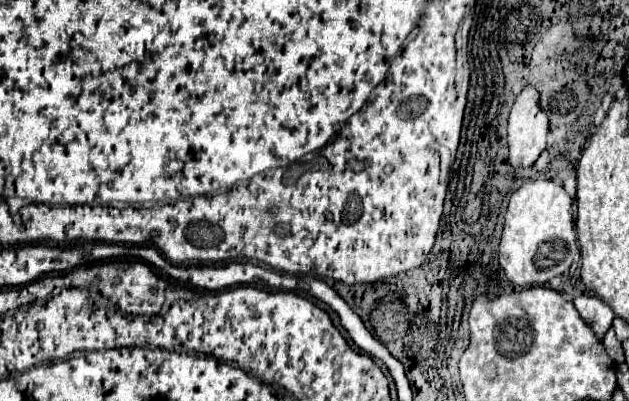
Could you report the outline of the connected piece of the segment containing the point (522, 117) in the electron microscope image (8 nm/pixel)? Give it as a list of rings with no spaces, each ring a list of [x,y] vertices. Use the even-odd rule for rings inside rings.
[[[527,86],[517,96],[511,108],[507,142],[509,142],[509,164],[513,168],[533,166],[547,146],[549,118],[539,108],[537,102],[539,102],[539,92]]]

